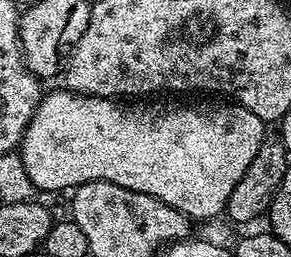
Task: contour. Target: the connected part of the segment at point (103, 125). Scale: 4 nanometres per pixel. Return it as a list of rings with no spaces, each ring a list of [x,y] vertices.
[[[58,91],[51,92],[48,96],[46,93],[40,99],[37,110],[23,135],[23,142],[17,149],[17,153],[23,159],[25,173],[28,174],[33,188],[39,192],[65,191],[64,193],[66,193],[68,190],[78,188],[80,184],[85,182],[104,180],[105,182],[113,182],[117,186],[125,186],[129,190],[137,190],[141,194],[149,194],[153,198],[165,202],[165,206],[173,206],[173,210],[185,214],[192,221],[211,220],[218,212],[220,215],[226,209],[229,194],[233,194],[233,186],[237,186],[237,182],[241,182],[241,174],[245,174],[245,170],[249,170],[249,162],[253,162],[253,157],[255,157],[257,150],[262,146],[265,139],[265,133],[263,133],[265,121],[257,118],[257,114],[253,114],[253,110],[245,110],[234,102],[219,102],[223,104],[215,104],[212,108],[194,108],[191,104],[120,102],[118,99],[106,96],[80,96],[78,92]]]

